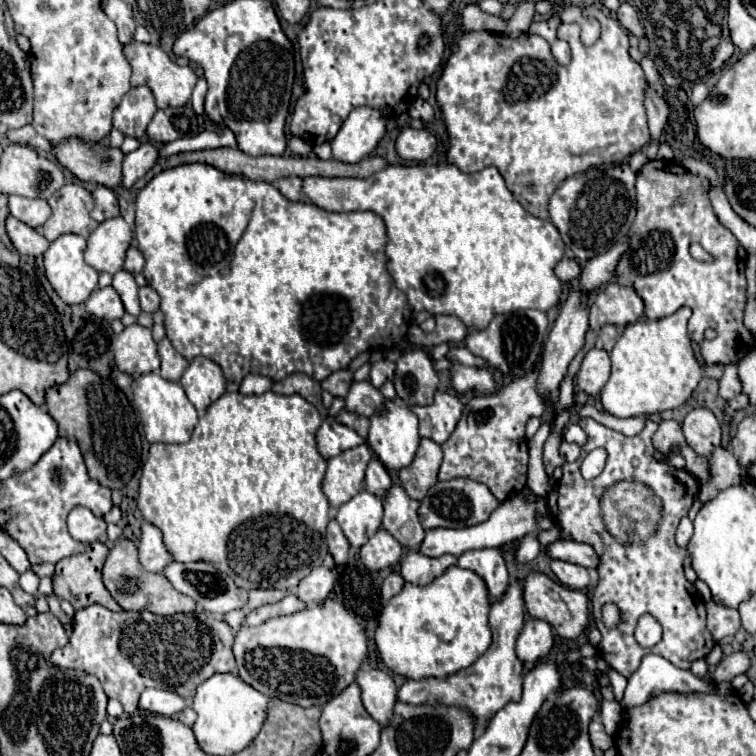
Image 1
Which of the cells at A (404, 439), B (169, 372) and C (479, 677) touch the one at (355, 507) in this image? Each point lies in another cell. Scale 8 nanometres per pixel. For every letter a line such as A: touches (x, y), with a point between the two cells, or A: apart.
A: apart
B: apart
C: apart

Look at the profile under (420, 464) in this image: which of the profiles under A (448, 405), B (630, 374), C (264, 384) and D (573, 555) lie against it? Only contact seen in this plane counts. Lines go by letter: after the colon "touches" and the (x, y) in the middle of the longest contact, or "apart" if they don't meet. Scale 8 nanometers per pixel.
A: touches (431, 439)
B: apart
C: apart
D: apart

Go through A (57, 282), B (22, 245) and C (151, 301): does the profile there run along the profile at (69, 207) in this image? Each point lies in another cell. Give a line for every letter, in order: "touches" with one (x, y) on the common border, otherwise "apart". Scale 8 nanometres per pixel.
A: touches (71, 233)
B: touches (44, 236)
C: apart

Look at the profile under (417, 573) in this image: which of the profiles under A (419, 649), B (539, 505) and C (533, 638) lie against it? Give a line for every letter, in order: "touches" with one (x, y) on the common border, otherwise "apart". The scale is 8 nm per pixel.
A: touches (430, 581)
B: touches (435, 557)
C: apart

